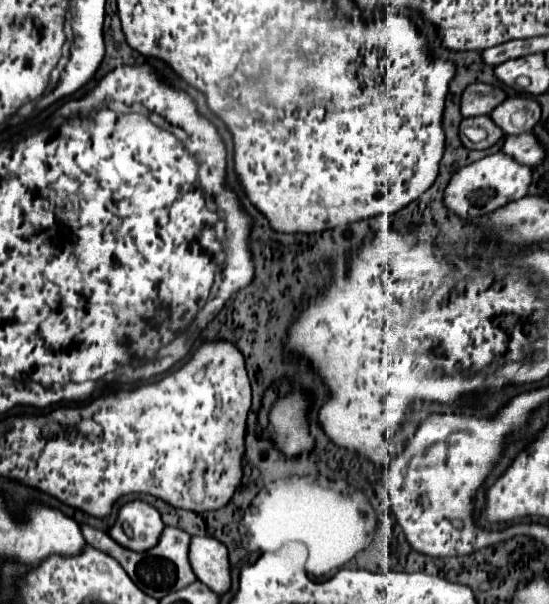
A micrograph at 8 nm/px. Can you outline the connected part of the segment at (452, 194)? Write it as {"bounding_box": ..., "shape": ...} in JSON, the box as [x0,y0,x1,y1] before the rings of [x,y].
{"bounding_box":[443,152,529,220],"shape":[[[497,152],[469,166],[463,166],[459,172],[455,172],[443,192],[443,204],[459,218],[469,220],[469,218],[487,214],[491,210],[497,210],[507,202],[523,198],[527,188],[529,188],[529,166],[517,164],[513,158]]]}

